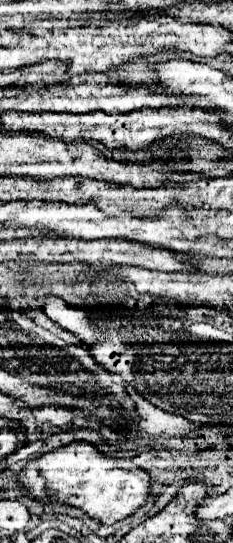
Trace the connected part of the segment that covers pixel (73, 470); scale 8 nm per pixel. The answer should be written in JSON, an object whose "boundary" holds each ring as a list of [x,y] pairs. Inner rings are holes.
{"boundary":[[[65,447],[45,453],[39,459],[29,461],[21,473],[21,487],[27,489],[35,499],[59,501],[79,507],[89,517],[101,523],[113,525],[115,521],[133,515],[151,497],[151,475],[141,467],[129,467],[129,459],[109,457],[101,451],[91,453],[67,453]]]}

